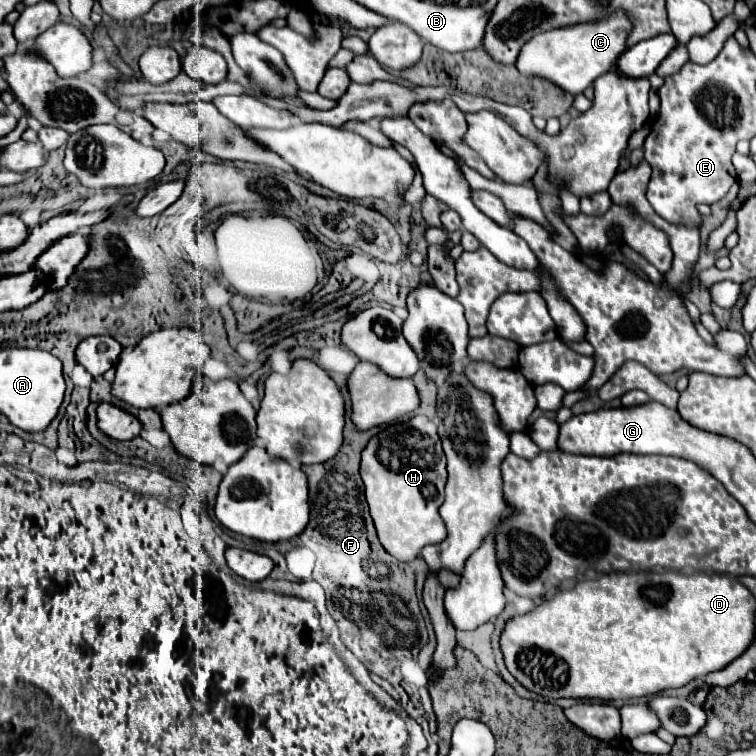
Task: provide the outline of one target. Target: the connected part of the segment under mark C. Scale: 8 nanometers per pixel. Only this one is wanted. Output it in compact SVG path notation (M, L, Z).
M617 10L615 14L609 14L607 18L595 22L561 26L549 32L541 32L521 48L517 68L525 76L549 78L563 90L571 90L571 94L581 94L595 78L605 74L605 70L609 70L619 60L619 56L627 48L631 28L631 20L621 10Z

